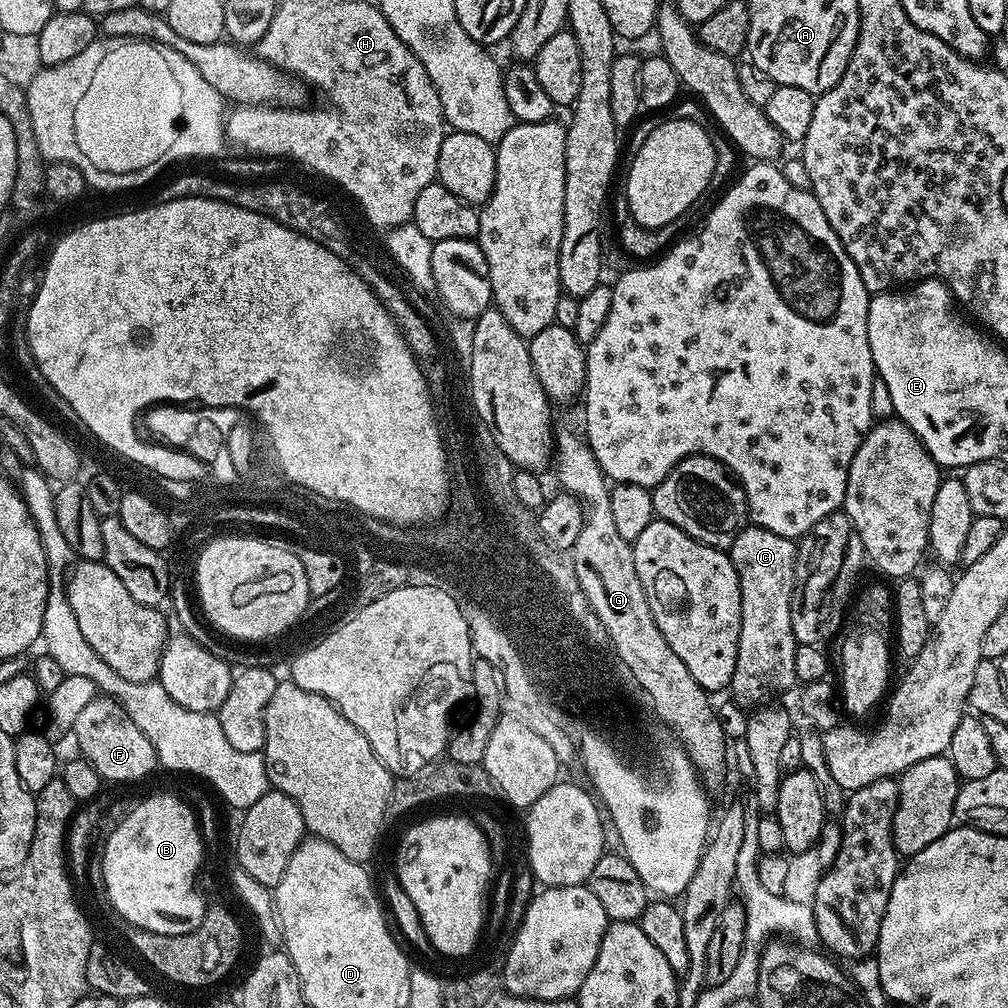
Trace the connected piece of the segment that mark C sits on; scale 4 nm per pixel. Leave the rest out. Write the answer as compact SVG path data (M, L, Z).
M755 526L744 527L732 543L730 555L738 574L742 618L738 634L738 662L734 662L730 692L737 696L735 699L741 705L762 705L779 697L776 696L779 692L797 687L794 674L797 642L792 629L797 547L796 540L782 538L782 534Z

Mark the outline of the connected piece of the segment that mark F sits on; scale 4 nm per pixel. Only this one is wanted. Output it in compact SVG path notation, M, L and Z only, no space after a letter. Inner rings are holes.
M97 694L92 701L78 713L77 721L71 728L71 735L76 735L76 744L80 747L79 755L94 770L98 770L101 781L113 780L116 784L132 784L135 780L144 780L155 768L158 768L156 751L150 746L150 738L138 730L134 718L130 718L124 705L111 696Z

